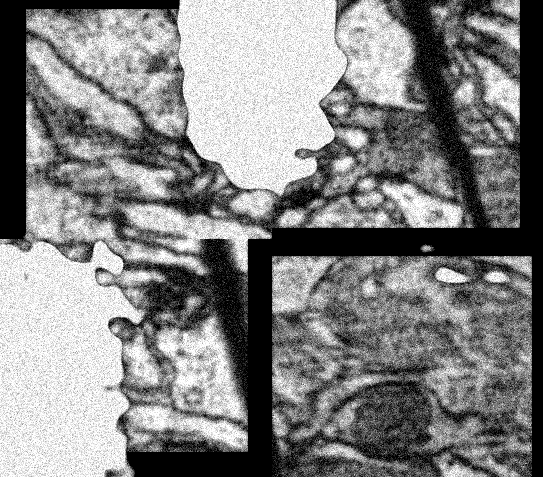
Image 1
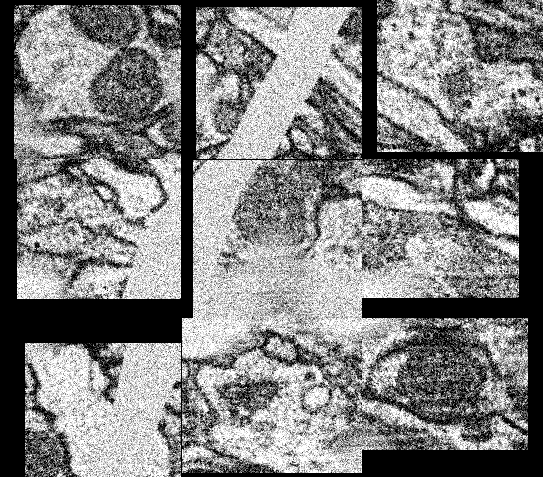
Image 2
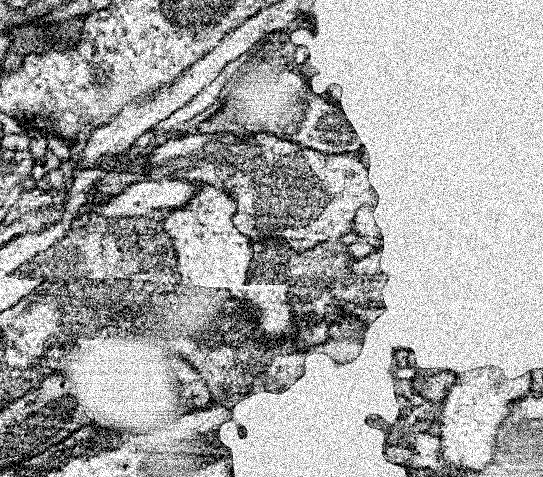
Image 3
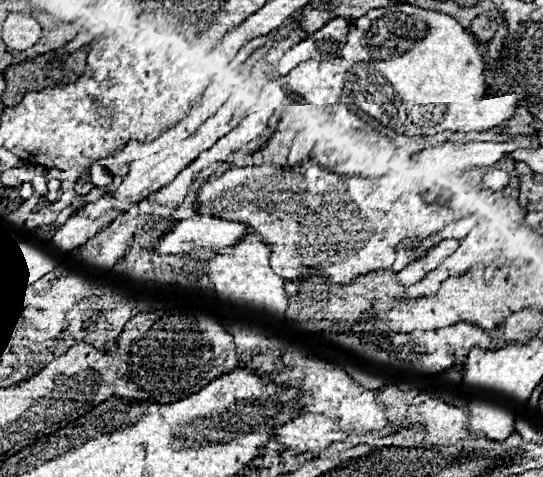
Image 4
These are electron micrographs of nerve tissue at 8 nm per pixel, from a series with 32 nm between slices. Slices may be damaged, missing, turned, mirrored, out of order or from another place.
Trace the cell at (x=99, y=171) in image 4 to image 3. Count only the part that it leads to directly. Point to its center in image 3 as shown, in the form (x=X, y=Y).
(x=61, y=148)

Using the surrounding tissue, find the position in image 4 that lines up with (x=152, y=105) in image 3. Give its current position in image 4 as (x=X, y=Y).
(x=155, y=139)

